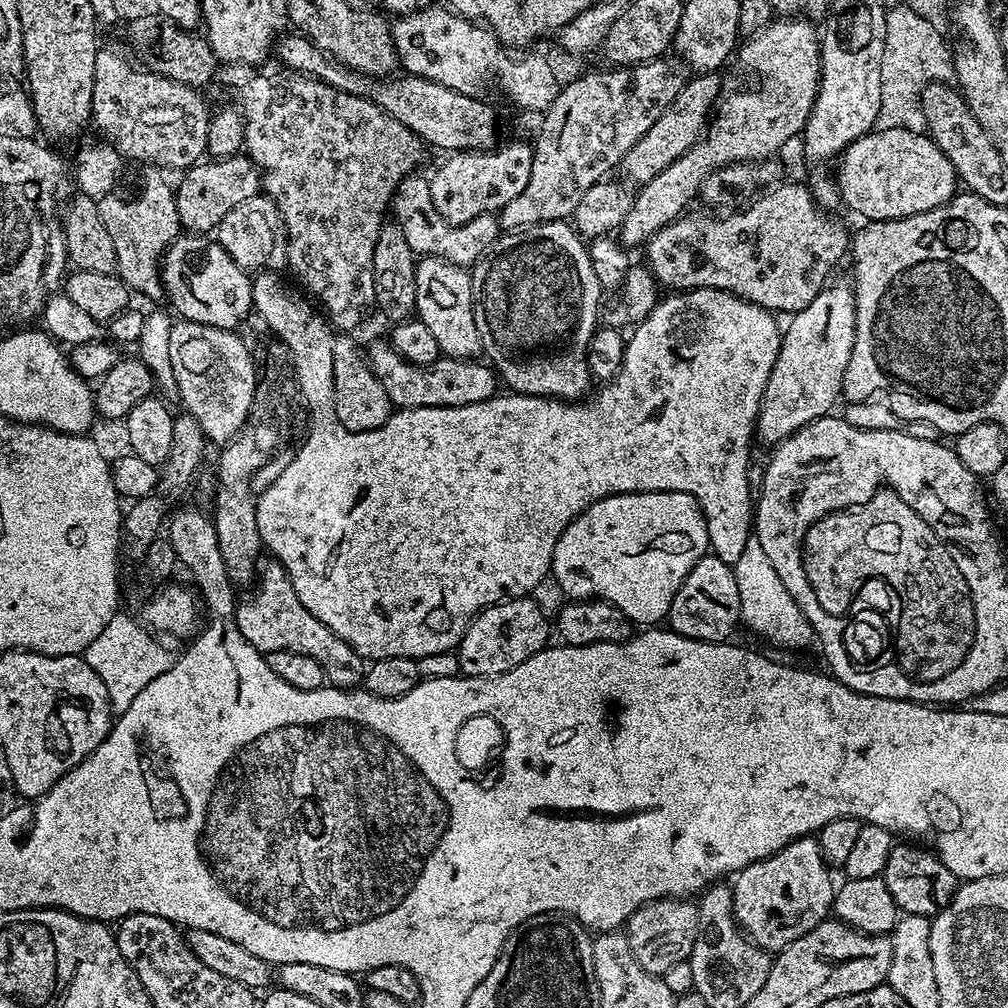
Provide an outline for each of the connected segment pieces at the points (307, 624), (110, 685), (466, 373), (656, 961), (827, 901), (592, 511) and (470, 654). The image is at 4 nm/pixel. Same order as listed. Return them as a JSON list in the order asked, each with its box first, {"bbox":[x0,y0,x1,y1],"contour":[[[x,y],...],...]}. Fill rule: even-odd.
[{"bbox":[236,562,366,690],"contour":[[[271,562],[259,569],[253,594],[249,600],[241,599],[236,606],[237,629],[262,653],[290,650],[294,654],[306,654],[306,658],[314,658],[322,666],[327,683],[337,688],[352,690],[363,681],[366,671],[364,657],[350,647],[342,638],[338,638],[302,602],[298,602],[298,594],[294,594],[294,586],[279,562]]]},{"bbox":[82,616,174,714],"contour":[[[113,616],[102,634],[98,634],[98,638],[94,638],[94,642],[90,642],[88,649],[82,653],[82,658],[94,670],[94,674],[102,678],[108,702],[116,714],[130,710],[130,702],[134,702],[134,698],[138,698],[138,694],[142,694],[142,690],[146,690],[146,686],[158,678],[158,674],[166,674],[174,659],[173,653],[168,653],[147,627],[139,623],[136,625],[132,620],[123,620],[122,616]]]},{"bbox":[366,340,498,409],"contour":[[[380,340],[373,342],[369,348],[366,348],[366,359],[372,373],[378,378],[378,382],[382,386],[382,390],[386,390],[388,401],[397,409],[402,408],[453,408],[454,406],[466,406],[474,402],[482,402],[489,400],[491,396],[497,395],[498,377],[487,363],[479,364],[479,359],[449,359],[441,358],[435,364],[421,366],[418,364],[410,364],[403,360],[393,349],[389,343]]]},{"bbox":[626,898,699,978],"contour":[[[688,898],[651,900],[649,904],[643,904],[638,910],[634,910],[626,925],[626,935],[638,966],[663,978],[672,966],[689,959],[698,936],[698,924],[699,910]]]},{"bbox":[731,836,834,952],"contour":[[[804,836],[801,840],[790,842],[773,856],[735,873],[736,884],[731,885],[731,890],[736,923],[743,934],[765,952],[781,952],[790,942],[802,938],[829,919],[834,908],[831,874],[816,838]]]},{"bbox":[551,492,709,626],"contour":[[[622,492],[614,496],[604,496],[595,500],[584,512],[578,513],[568,523],[566,530],[558,538],[554,546],[554,558],[552,559],[551,579],[556,579],[556,584],[568,595],[569,601],[597,600],[612,604],[625,618],[636,626],[656,626],[667,617],[670,606],[674,602],[674,594],[682,586],[682,582],[690,574],[690,570],[709,551],[707,534],[707,522],[703,511],[696,502],[696,497],[685,492]]]},{"bbox":[458,598,549,676],"contour":[[[532,598],[506,600],[484,609],[464,631],[458,645],[460,672],[465,676],[500,676],[526,658],[549,647],[548,620]]]}]

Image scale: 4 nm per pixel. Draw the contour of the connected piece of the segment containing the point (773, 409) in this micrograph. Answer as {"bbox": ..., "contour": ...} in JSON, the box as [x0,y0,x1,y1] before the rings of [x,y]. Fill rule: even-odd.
{"bbox":[755,284,856,446],"contour":[[[844,284],[837,288],[825,287],[824,291],[806,306],[806,310],[795,313],[792,320],[782,332],[778,358],[774,362],[774,370],[770,370],[770,378],[766,382],[764,397],[760,403],[760,415],[756,417],[755,435],[764,444],[775,446],[780,441],[793,436],[799,428],[812,424],[829,415],[836,404],[836,399],[842,396],[846,366],[850,362],[850,354],[856,337],[856,297],[853,289]]]}

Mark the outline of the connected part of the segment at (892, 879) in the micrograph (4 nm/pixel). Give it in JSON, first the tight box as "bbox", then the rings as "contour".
{"bbox":[882,842,958,917],"contour":[[[912,842],[904,843],[908,844],[893,843],[887,858],[882,873],[887,889],[899,911],[907,915],[935,917],[956,895],[958,878],[935,853]]]}

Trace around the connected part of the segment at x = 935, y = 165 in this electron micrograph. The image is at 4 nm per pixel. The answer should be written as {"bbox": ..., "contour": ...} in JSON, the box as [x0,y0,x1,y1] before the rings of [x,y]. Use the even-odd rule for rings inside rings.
{"bbox":[834,128,958,222],"contour":[[[888,128],[885,132],[880,132],[881,130],[873,130],[868,133],[868,135],[863,136],[855,140],[853,144],[849,144],[847,148],[844,149],[842,155],[839,157],[840,169],[837,170],[836,176],[834,175],[834,183],[840,190],[841,201],[845,205],[849,204],[854,211],[860,216],[865,216],[865,221],[868,222],[879,222],[882,220],[905,220],[908,216],[913,216],[919,212],[926,212],[934,210],[936,207],[942,207],[947,204],[953,196],[957,195],[958,192],[958,177],[954,166],[946,158],[946,154],[942,154],[942,150],[938,150],[938,146],[933,144],[931,139],[927,135],[921,134],[919,136],[916,132],[911,132],[908,128]]]}

